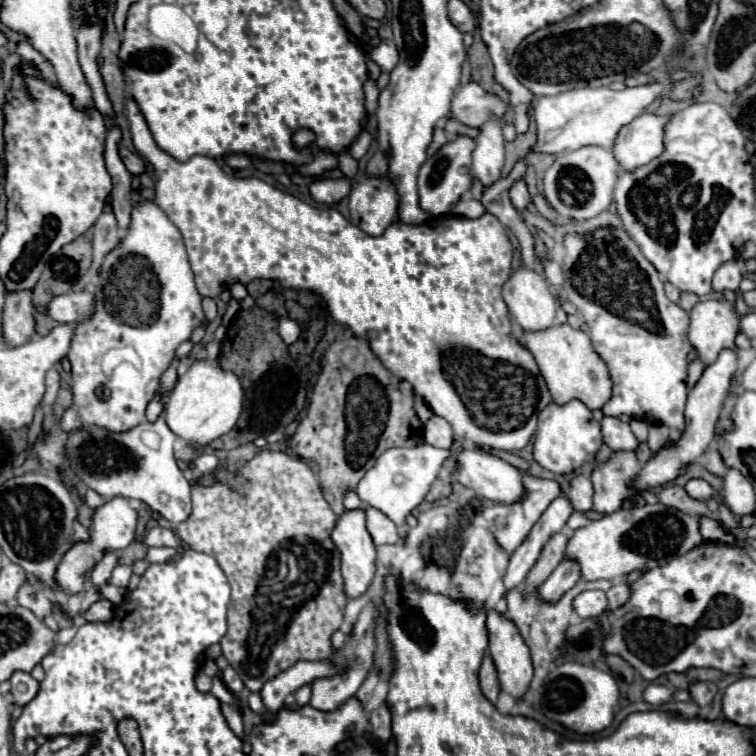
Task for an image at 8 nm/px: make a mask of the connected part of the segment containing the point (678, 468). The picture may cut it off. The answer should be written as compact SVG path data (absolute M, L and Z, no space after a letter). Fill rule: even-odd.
M724 348L720 352L720 356L716 358L714 364L706 366L704 374L700 376L700 380L696 382L696 386L688 392L688 404L686 404L686 432L682 434L682 438L678 438L678 442L674 446L664 446L638 474L634 486L636 488L654 488L654 486L662 486L670 480L674 480L676 476L680 476L688 464L692 464L714 440L716 436L716 424L720 420L724 402L730 394L732 388L732 378L738 376L740 368L738 368L738 348Z

